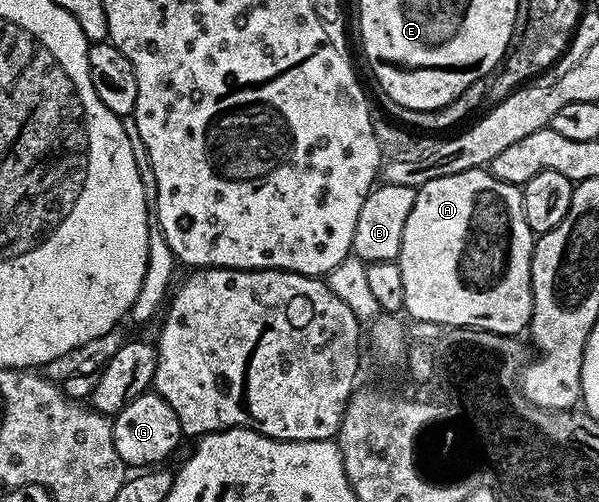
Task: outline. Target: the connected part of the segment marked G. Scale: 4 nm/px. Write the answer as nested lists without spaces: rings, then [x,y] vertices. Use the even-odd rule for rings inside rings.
[[[145,393],[134,397],[134,401],[127,403],[112,419],[112,436],[114,449],[118,449],[118,457],[132,469],[152,469],[163,459],[168,459],[176,451],[176,446],[182,440],[180,418],[174,409],[155,393]]]

